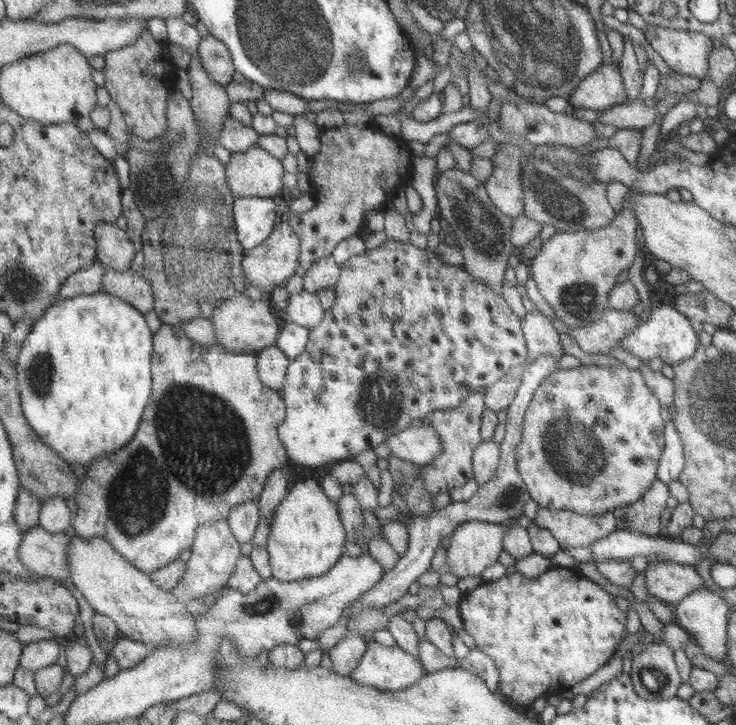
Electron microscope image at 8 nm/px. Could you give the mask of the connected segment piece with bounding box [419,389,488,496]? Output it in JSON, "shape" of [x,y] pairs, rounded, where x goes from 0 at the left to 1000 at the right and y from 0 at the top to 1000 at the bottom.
{"shape":[[[659,539],[641,542],[618,564],[610,567],[590,567],[584,570],[584,586],[594,592],[601,608],[601,623],[580,643],[569,643],[571,658],[576,661],[580,680],[588,684],[595,680],[609,680],[614,673],[625,673],[644,659],[643,626],[649,612],[656,608],[654,600],[655,570],[663,563],[659,557]]]}

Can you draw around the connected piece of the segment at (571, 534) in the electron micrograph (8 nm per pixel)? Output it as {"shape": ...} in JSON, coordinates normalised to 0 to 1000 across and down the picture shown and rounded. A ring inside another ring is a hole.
{"shape":[[[734,701],[723,719],[745,731],[762,756],[802,754],[838,732],[833,705],[813,712],[789,712],[769,703]]]}

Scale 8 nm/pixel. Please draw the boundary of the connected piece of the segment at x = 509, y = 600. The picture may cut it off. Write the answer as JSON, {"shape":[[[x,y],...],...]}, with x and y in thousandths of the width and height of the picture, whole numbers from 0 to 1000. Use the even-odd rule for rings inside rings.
{"shape":[[[753,782],[751,786],[745,786],[727,797],[712,796],[701,788],[700,792],[686,793],[679,800],[658,803],[644,811],[644,814],[626,815],[626,826],[622,836],[628,855],[632,858],[633,872],[647,884],[647,895],[666,905],[677,920],[677,953],[679,957],[688,959],[688,963],[693,964],[694,968],[707,972],[721,974],[728,963],[762,959],[764,954],[774,950],[784,941],[793,938],[796,932],[802,932],[804,927],[810,927],[815,919],[826,916],[826,910],[834,905],[837,891],[840,891],[840,886],[842,886],[842,880],[848,877],[848,869],[851,869],[851,863],[848,863],[851,847],[837,836],[834,822],[826,819],[818,808],[813,808],[804,800],[793,797],[793,793],[788,789],[772,783]]]}

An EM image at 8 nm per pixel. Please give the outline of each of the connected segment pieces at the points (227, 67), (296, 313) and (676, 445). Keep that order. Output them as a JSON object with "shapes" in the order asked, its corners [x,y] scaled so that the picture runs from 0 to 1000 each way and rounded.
{"shapes":[[[[284,46],[273,52],[269,76],[284,105],[303,120],[317,112],[319,94],[314,86],[314,76],[304,58],[295,55]]],[[[410,401],[395,406],[389,421],[389,434],[394,443],[425,454],[439,443],[443,428],[429,404]]],[[[913,579],[905,589],[904,603],[905,618],[897,643],[893,644],[893,662],[910,668],[916,662],[924,662],[925,651],[931,648],[931,621],[927,621],[925,597]]]]}

